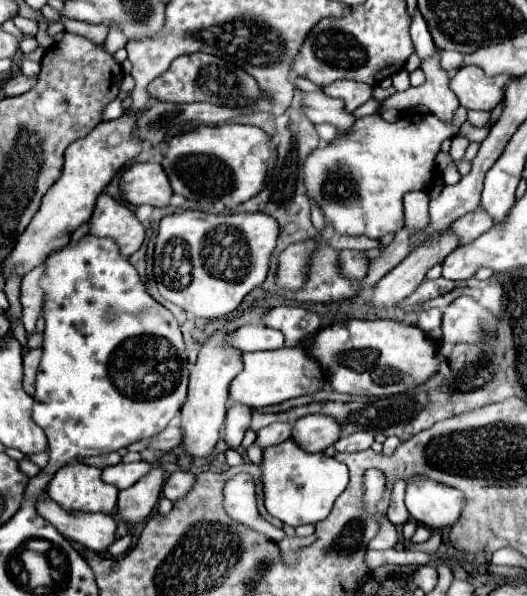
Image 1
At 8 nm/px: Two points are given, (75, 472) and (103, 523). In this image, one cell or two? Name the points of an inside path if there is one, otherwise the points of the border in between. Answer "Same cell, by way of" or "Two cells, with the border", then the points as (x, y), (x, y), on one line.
Two cells, with the border (49, 498), (66, 511), (112, 514)

